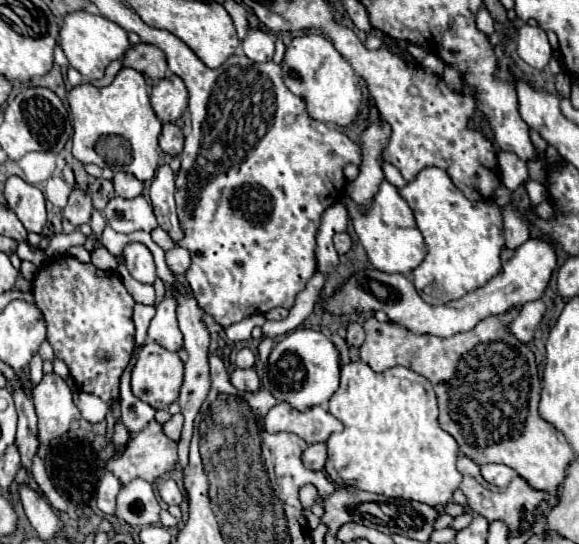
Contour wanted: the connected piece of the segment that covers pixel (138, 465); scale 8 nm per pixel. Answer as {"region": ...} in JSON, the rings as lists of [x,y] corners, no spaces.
{"region":[[[152,420],[152,422],[148,422],[148,426],[144,430],[140,430],[136,436],[130,438],[130,442],[126,444],[124,450],[114,452],[106,460],[106,470],[110,474],[114,474],[120,480],[120,484],[128,484],[134,478],[142,478],[142,480],[154,484],[158,478],[172,472],[176,462],[178,462],[178,458],[176,458],[176,442],[166,438],[164,432],[162,432],[162,424]]]}

